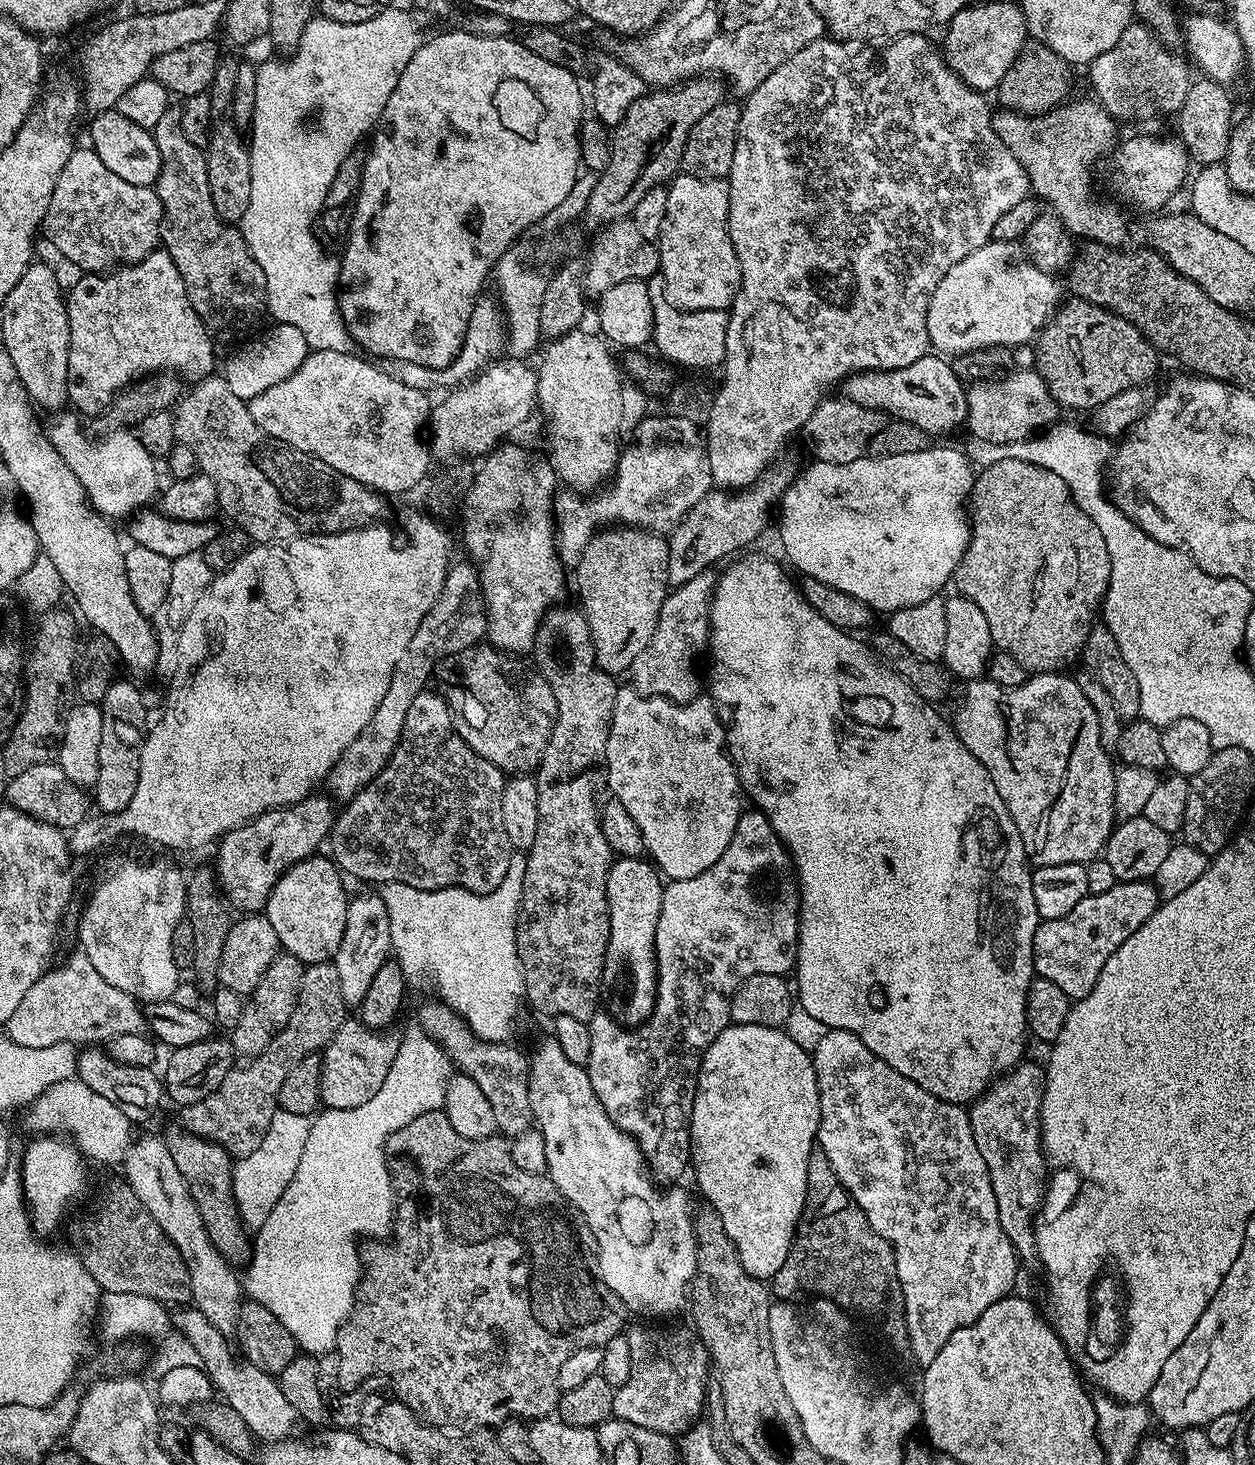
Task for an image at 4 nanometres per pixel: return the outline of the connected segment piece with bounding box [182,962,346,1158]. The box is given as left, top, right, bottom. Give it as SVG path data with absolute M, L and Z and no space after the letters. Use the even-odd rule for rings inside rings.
M335 963L307 965L290 1022L273 1035L262 1054L241 1063L241 1068L240 1065L233 1066L214 1094L206 1094L202 1102L183 1105L184 1127L202 1138L213 1140L233 1158L254 1154L254 1150L262 1146L262 1138L266 1138L266 1130L270 1130L270 1122L278 1111L278 1090L282 1090L286 1074L290 1074L302 1058L317 1055L327 1048L345 1018L346 1005Z

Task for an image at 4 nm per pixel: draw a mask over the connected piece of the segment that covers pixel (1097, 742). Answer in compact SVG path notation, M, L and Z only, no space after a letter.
M1059 671L1038 672L1029 675L1028 679L1023 680L1017 688L1006 689L987 678L969 680L963 685L964 704L957 706L956 720L954 719L954 727L958 738L964 743L966 750L970 750L970 754L974 754L974 758L978 758L978 762L982 762L982 766L990 774L990 778L1002 798L1002 802L1006 802L1006 810L1010 810L1010 818L1014 818L1014 826L1018 826L1018 834L1022 838L1024 853L1028 855L1029 861L1036 868L1066 866L1067 864L1082 864L1086 866L1091 860L1097 859L1103 853L1104 848L1108 845L1108 839L1113 827L1118 820L1116 803L1114 802L1116 768L1109 749L1102 746L1102 738L1098 730L1098 714L1094 714L1094 706L1090 706L1090 701L1086 698L1086 694L1082 694L1082 690L1076 685L1075 679L1071 675L1060 675L1064 674Z

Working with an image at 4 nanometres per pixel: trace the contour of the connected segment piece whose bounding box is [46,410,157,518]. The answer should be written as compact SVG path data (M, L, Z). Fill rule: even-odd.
M64 410L53 416L56 417L53 418L52 425L49 423L46 428L50 442L54 442L54 450L58 450L62 458L66 458L66 466L74 470L78 482L82 482L86 490L88 501L101 516L128 518L137 510L153 503L157 495L154 476L156 457L150 455L146 446L142 446L135 431L113 430L100 438L104 440L84 440L80 433L81 417L75 411Z

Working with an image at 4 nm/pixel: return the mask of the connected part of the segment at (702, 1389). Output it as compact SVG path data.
M636 1324L631 1328L632 1325L626 1332L630 1342L630 1378L626 1378L626 1386L616 1389L613 1417L634 1422L634 1426L646 1426L646 1430L664 1432L670 1437L687 1432L699 1421L696 1419L704 1408L704 1395L708 1392L708 1376L710 1380L708 1348L691 1327L647 1328L644 1324Z

